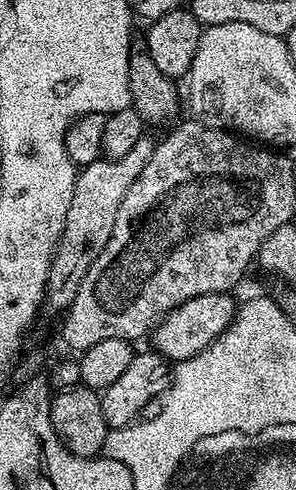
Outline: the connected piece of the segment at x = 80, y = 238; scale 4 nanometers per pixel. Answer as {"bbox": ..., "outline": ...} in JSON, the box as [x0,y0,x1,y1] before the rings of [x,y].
{"bbox":[45,136,157,312],"outline":[[[145,136],[133,144],[130,152],[120,158],[100,157],[98,162],[82,167],[76,173],[73,198],[69,203],[69,212],[65,216],[65,228],[59,237],[55,255],[51,258],[51,267],[47,277],[45,291],[46,309],[66,312],[71,309],[77,296],[77,288],[81,288],[81,280],[89,272],[93,260],[101,256],[105,244],[109,244],[109,236],[113,236],[113,224],[117,221],[117,208],[121,208],[121,200],[125,200],[125,192],[133,188],[133,180],[141,176],[141,168],[149,164],[157,142],[151,136]]]}

